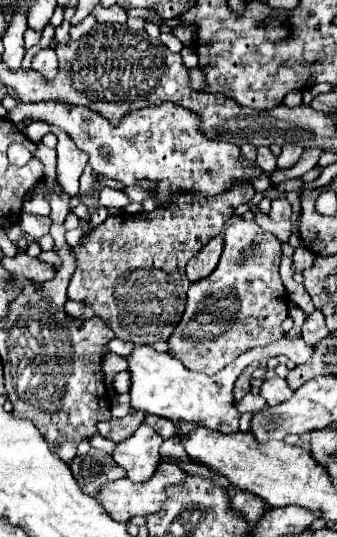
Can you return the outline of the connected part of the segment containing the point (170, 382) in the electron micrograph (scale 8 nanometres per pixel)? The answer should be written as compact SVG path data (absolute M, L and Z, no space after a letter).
M286 335L283 338L272 342L267 346L258 346L241 354L233 364L225 366L221 372L215 376L205 376L197 372L189 372L181 362L177 362L171 354L167 352L157 352L153 346L133 346L131 354L125 356L129 374L131 374L131 408L133 410L143 410L155 416L163 416L171 422L187 420L187 422L197 422L203 424L211 430L229 434L239 430L239 412L233 406L233 384L241 370L249 366L251 362L258 362L260 368L266 368L270 358L279 355L285 355L295 364L307 362L311 358L313 348L309 348L301 338L299 340L287 340Z

